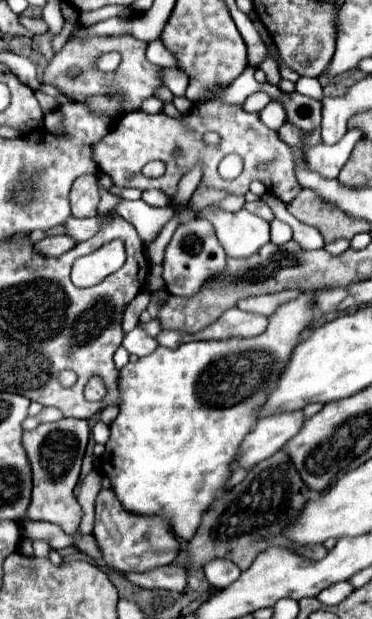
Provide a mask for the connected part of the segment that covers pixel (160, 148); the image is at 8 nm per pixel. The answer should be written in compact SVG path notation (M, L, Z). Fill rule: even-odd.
M221 87L213 89L211 99L195 103L193 109L181 121L171 119L165 113L151 115L141 109L125 113L123 117L117 119L113 129L93 149L99 169L107 173L117 187L135 187L139 191L163 189L167 197L173 197L183 173L187 173L197 161L201 161L205 173L203 175L205 185L211 185L215 189L227 189L233 195L245 195L249 191L249 183L257 179L265 183L267 191L277 195L283 203L295 199L295 195L301 191L301 185L295 181L295 171L293 171L295 163L291 157L291 147L279 139L277 131L267 129L259 121L257 113L243 113L239 105L221 103L217 99L219 89ZM209 131L221 137L217 145L205 145L203 135ZM229 153L237 153L243 159L245 167L237 179L223 181L221 175L217 173L217 165ZM153 159L159 159L167 165L167 171L157 179L149 179L141 173L141 169Z

